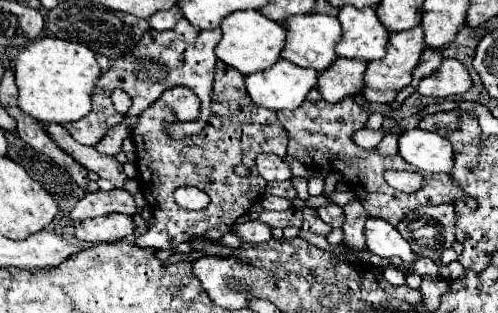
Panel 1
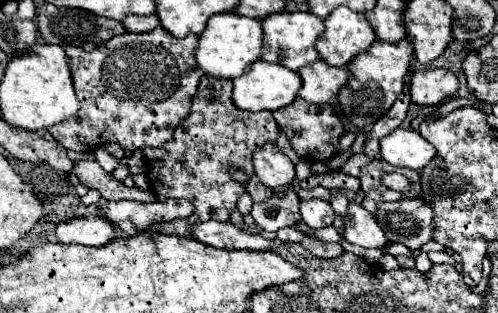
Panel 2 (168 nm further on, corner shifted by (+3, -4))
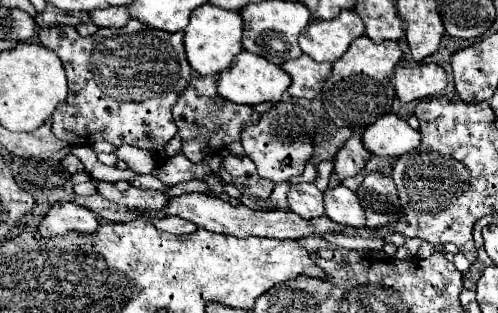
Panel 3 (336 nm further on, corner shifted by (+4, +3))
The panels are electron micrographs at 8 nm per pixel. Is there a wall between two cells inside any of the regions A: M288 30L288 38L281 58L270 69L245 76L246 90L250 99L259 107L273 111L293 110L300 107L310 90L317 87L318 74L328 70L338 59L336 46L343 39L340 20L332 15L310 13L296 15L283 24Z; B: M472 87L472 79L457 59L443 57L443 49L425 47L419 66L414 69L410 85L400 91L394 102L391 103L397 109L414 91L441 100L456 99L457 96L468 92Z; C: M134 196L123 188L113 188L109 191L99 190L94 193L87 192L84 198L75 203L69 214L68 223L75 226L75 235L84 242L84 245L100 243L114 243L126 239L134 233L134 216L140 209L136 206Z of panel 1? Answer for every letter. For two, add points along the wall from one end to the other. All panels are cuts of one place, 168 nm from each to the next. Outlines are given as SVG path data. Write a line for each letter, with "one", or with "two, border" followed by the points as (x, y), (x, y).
A: two, border (280, 58), (284, 58), (298, 66), (310, 67), (318, 72)
B: two, border (445, 58), (435, 70), (419, 81), (417, 89)
C: two, border (133, 216), (124, 213), (110, 213), (85, 218), (73, 223)

